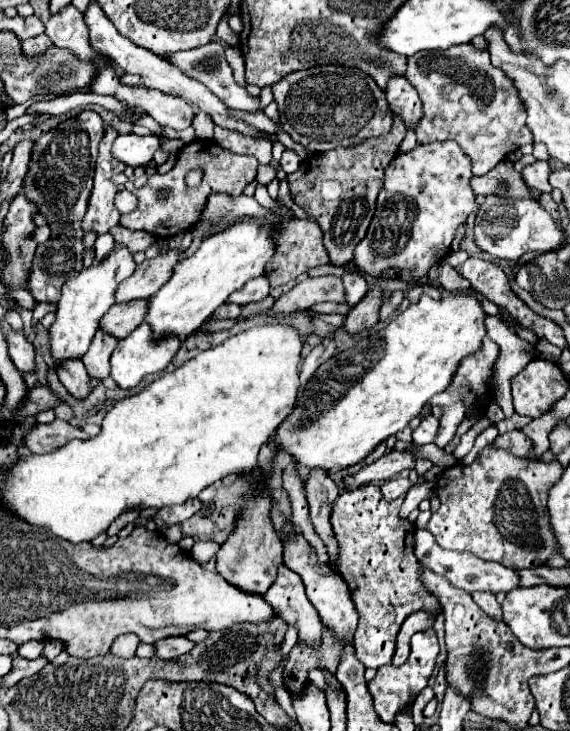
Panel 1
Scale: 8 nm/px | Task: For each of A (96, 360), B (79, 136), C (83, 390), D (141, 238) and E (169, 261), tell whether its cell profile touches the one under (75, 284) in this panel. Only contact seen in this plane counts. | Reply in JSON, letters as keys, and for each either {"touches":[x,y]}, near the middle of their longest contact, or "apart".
{"A":{"touches":[89,345]},"B":{"touches":[66,282]},"C":{"touches":[68,359]},"D":{"touches":[124,247]},"E":{"touches":[120,283]}}

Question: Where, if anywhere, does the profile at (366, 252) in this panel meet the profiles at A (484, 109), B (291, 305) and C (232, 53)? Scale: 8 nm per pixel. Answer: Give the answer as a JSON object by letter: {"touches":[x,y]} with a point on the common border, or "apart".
{"A":{"touches":[458,145]},"B":"apart","C":"apart"}

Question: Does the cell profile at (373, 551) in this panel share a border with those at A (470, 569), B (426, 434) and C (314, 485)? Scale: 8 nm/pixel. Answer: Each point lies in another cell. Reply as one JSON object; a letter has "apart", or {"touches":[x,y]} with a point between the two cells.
{"A":{"touches":[413,549]},"B":"apart","C":{"touches":[333,531]}}

